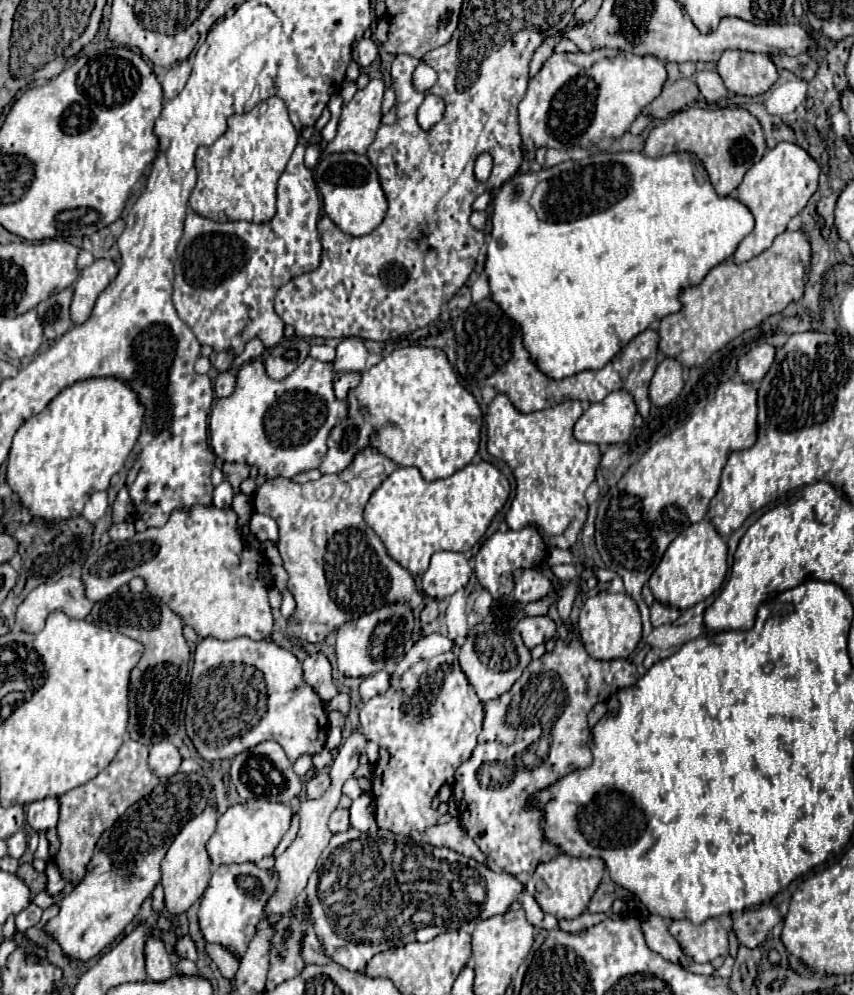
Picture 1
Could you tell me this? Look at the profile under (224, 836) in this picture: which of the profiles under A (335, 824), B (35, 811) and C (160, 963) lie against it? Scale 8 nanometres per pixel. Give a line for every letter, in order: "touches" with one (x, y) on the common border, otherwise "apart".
A: apart
B: apart
C: apart

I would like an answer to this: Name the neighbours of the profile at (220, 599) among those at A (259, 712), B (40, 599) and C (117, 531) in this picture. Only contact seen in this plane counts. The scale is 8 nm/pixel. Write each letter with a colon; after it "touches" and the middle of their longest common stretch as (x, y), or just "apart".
A: touches (235, 638)
B: touches (83, 589)
C: touches (124, 540)

